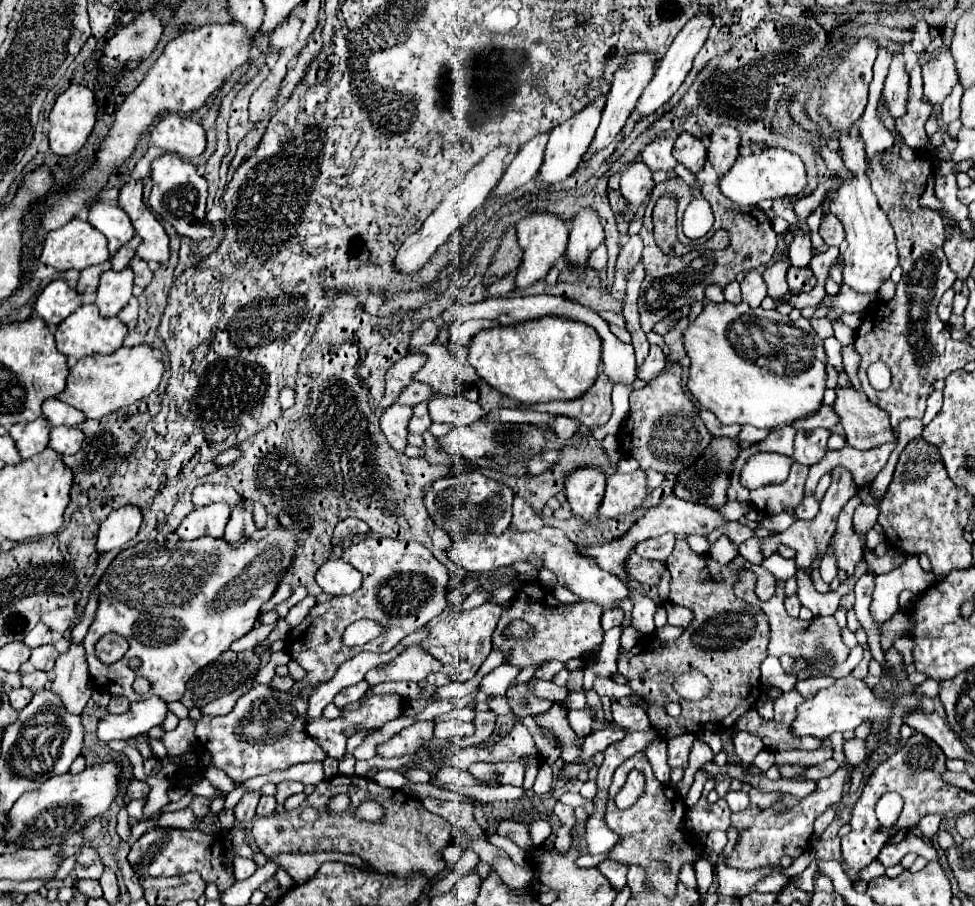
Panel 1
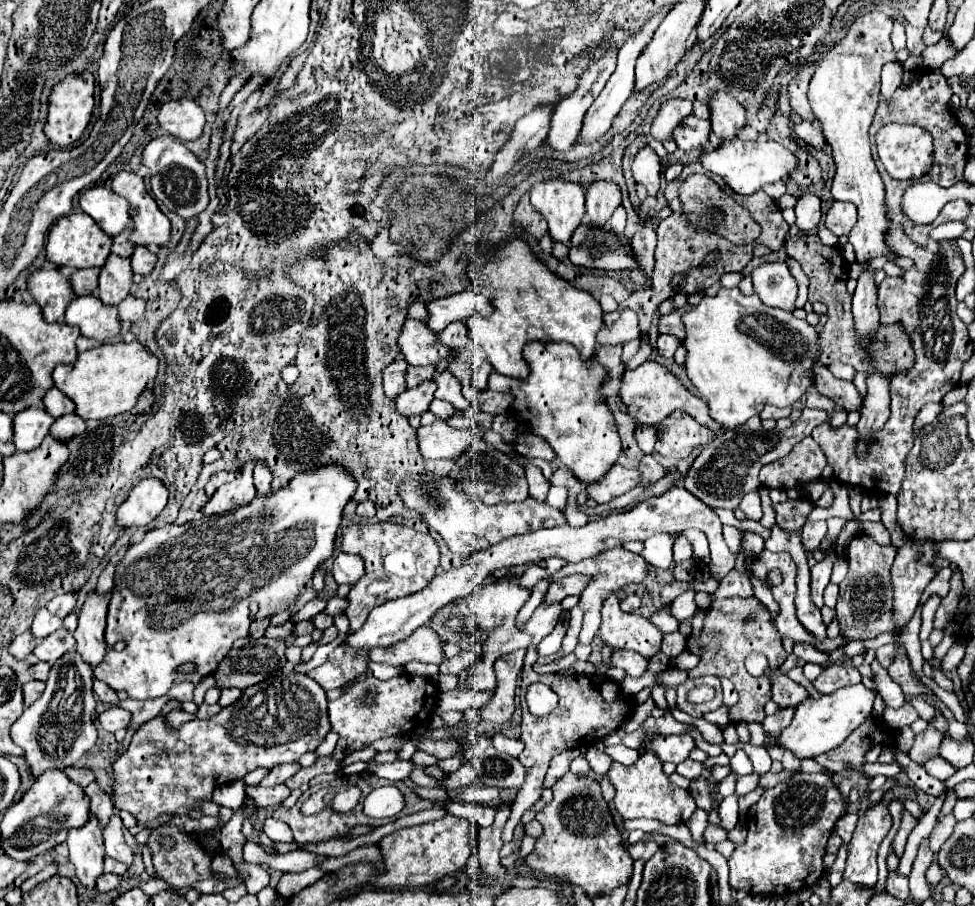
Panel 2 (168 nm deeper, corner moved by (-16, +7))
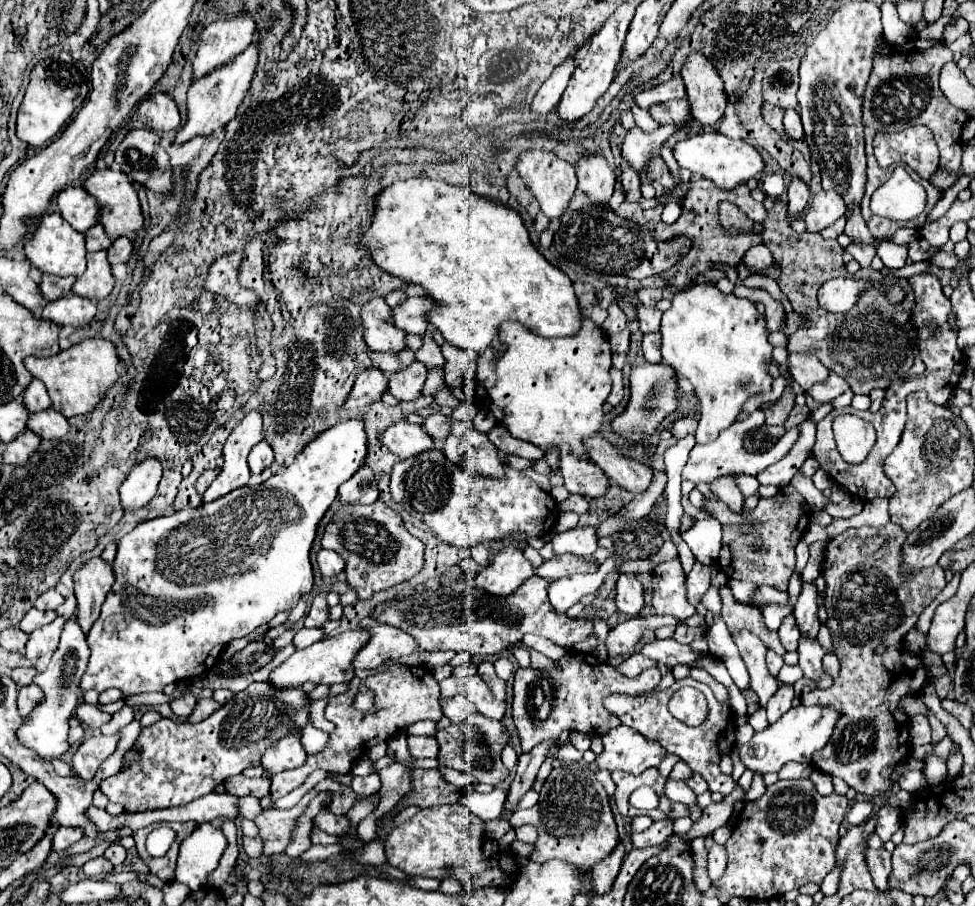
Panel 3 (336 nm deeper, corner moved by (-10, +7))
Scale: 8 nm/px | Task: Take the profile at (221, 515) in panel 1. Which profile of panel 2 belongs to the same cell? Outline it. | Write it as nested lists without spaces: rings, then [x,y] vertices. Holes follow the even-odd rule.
[[[248,461],[236,473],[234,481],[230,481],[226,485],[220,485],[220,489],[204,505],[204,515],[226,513],[226,511],[232,511],[240,505],[250,503],[256,495],[256,487],[254,487],[254,481],[252,481],[252,471],[254,471],[254,463]]]

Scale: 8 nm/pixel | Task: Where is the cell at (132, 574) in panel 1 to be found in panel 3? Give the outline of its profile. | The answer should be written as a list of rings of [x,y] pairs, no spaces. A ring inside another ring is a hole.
[[[346,421],[342,425],[336,425],[336,427],[322,431],[318,437],[314,437],[296,455],[292,465],[286,467],[284,475],[272,475],[266,483],[258,485],[256,489],[240,487],[240,489],[232,491],[230,495],[212,501],[210,505],[200,505],[198,509],[184,509],[184,511],[176,511],[170,517],[156,517],[156,519],[148,519],[144,523],[138,523],[130,533],[126,533],[118,541],[116,561],[112,563],[116,583],[114,583],[112,591],[108,593],[108,597],[102,605],[102,613],[100,613],[98,621],[92,625],[92,629],[86,637],[92,655],[90,655],[90,661],[88,661],[88,669],[86,669],[86,673],[80,681],[80,687],[82,689],[96,689],[100,693],[110,689],[110,687],[116,687],[124,695],[164,691],[164,687],[170,685],[170,683],[204,675],[204,671],[212,669],[220,661],[220,653],[222,653],[224,645],[228,645],[228,641],[232,641],[236,637],[244,637],[244,635],[252,633],[254,629],[258,629],[260,625],[270,623],[272,617],[278,611],[290,611],[292,607],[296,607],[298,599],[302,595],[310,593],[312,587],[314,587],[314,571],[312,571],[312,561],[310,561],[310,549],[312,549],[312,543],[316,539],[318,525],[320,525],[322,517],[326,515],[326,511],[330,509],[330,505],[336,501],[340,485],[346,483],[362,467],[364,457],[366,457],[366,433],[362,429],[362,423]]]

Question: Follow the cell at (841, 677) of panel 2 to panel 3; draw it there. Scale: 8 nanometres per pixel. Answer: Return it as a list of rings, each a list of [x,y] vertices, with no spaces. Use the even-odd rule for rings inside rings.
[[[888,523],[886,527],[874,529],[874,527],[860,527],[860,529],[848,529],[834,539],[828,541],[826,545],[826,557],[828,565],[822,569],[822,575],[826,579],[826,611],[828,611],[828,629],[832,635],[832,643],[836,649],[836,655],[840,659],[840,675],[832,681],[832,687],[826,691],[812,689],[810,693],[802,695],[802,705],[834,705],[844,717],[838,721],[832,739],[828,741],[824,751],[818,751],[812,755],[812,763],[826,773],[832,773],[836,777],[842,777],[850,787],[854,787],[858,793],[874,797],[892,787],[890,773],[892,769],[904,761],[912,749],[910,737],[908,737],[908,717],[906,713],[898,707],[898,699],[904,695],[914,695],[922,689],[924,683],[934,683],[936,693],[940,699],[948,695],[950,689],[950,677],[934,679],[930,671],[922,665],[920,657],[910,655],[908,651],[900,649],[902,647],[902,637],[916,625],[920,613],[936,599],[936,595],[944,589],[946,579],[944,579],[944,569],[940,565],[934,565],[930,569],[924,569],[922,573],[914,573],[910,581],[902,577],[900,571],[900,547],[906,541],[906,533],[898,529],[898,525]],[[876,535],[888,535],[888,541],[880,545],[880,549],[872,555],[862,555],[860,549],[866,543],[866,539],[872,539]],[[886,643],[888,649],[882,655],[874,655],[872,651],[880,645]]]

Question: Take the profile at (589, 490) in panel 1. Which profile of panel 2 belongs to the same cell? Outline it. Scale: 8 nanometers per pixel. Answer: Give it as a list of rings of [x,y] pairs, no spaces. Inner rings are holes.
[[[530,341],[524,345],[524,359],[530,367],[526,379],[512,379],[492,371],[488,389],[510,393],[514,397],[510,410],[530,427],[530,433],[544,437],[550,443],[562,465],[566,465],[582,483],[598,481],[622,453],[614,415],[608,411],[602,395],[608,371],[598,363],[596,355],[590,361],[584,361],[574,345],[556,341]]]

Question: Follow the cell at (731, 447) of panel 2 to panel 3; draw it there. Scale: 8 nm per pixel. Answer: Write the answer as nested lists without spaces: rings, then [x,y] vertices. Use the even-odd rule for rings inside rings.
[[[756,427],[744,435],[744,449],[750,453],[764,453],[774,447],[774,441],[778,441],[784,435],[784,427]]]

